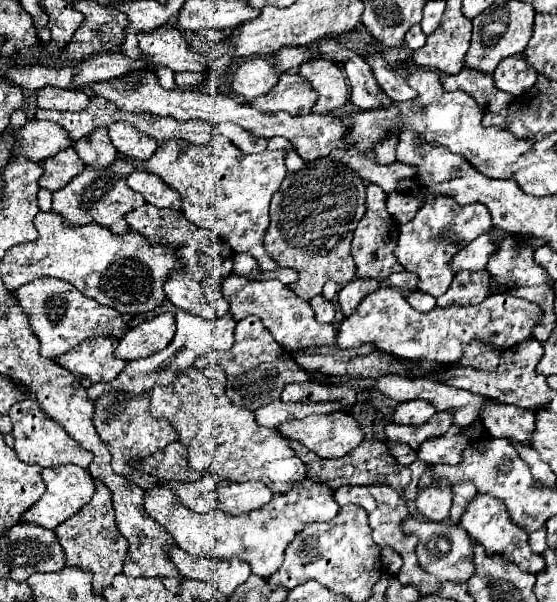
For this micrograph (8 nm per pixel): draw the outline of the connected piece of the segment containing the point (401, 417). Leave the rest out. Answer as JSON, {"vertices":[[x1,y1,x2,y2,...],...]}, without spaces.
{"vertices":[[407,400,397,406,393,414,395,424,411,424,411,426,421,426,425,420,429,420,435,414,435,406,427,400]]}

